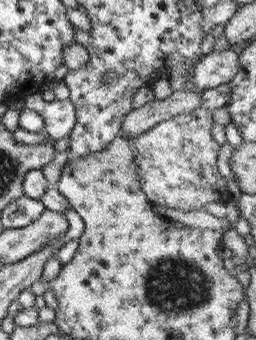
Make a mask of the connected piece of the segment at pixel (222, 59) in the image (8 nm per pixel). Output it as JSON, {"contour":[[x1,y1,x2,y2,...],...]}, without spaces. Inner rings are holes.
{"contour":[[231,46,223,51,211,51,202,56,192,70,192,84,199,89,208,90,232,80,238,68,239,48]]}

